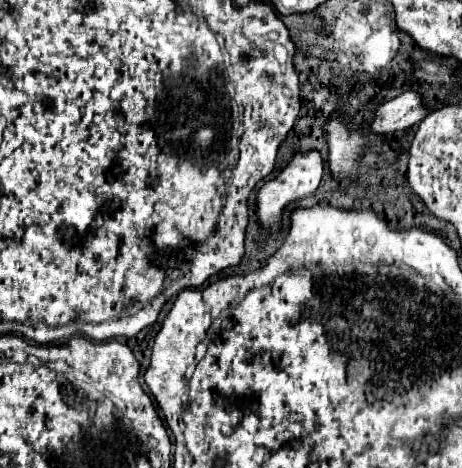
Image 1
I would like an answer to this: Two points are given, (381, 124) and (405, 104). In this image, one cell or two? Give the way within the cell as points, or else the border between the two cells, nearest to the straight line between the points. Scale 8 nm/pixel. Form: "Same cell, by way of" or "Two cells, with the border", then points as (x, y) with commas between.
Same cell, by way of (396, 115)

